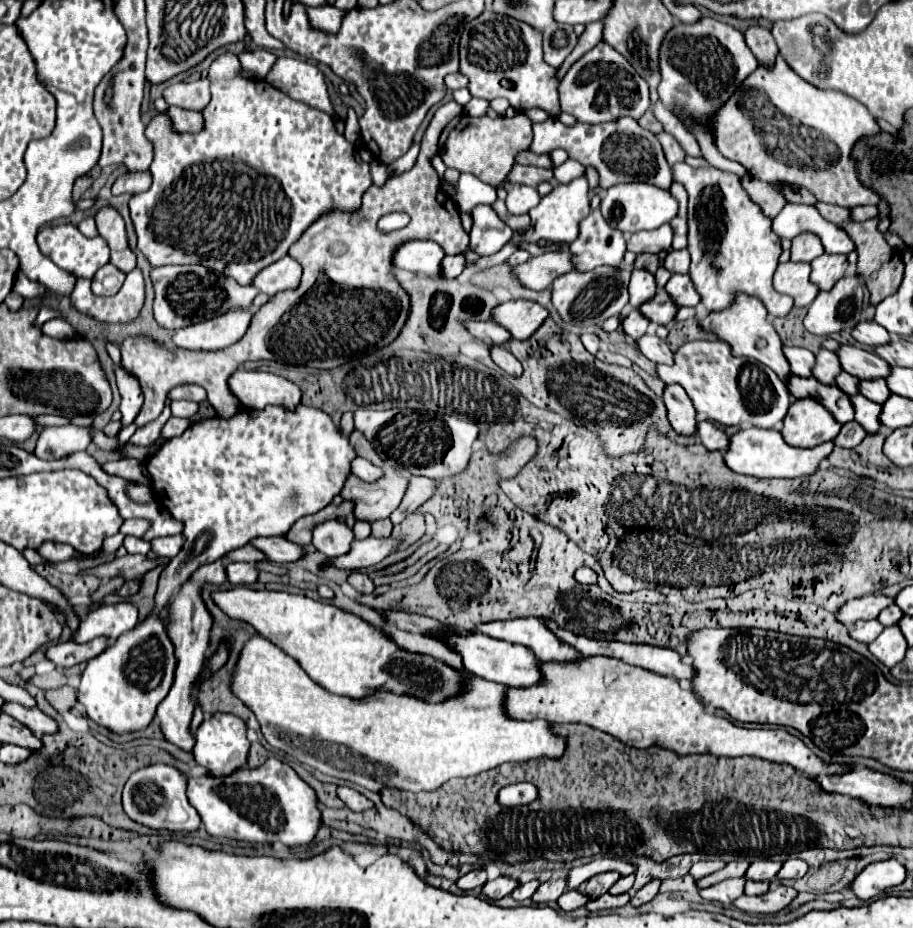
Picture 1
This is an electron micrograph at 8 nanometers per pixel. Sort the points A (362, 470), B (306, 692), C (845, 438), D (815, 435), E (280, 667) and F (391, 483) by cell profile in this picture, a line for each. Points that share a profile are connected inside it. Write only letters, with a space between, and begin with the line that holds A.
A
B E
C
D
F

